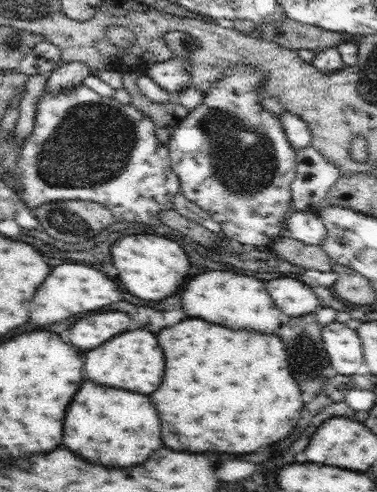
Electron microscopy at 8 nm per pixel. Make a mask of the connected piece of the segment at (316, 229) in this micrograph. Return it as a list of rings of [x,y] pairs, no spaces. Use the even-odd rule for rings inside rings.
[[[290,211],[284,226],[284,234],[309,245],[320,245],[326,239],[325,224],[316,212]]]

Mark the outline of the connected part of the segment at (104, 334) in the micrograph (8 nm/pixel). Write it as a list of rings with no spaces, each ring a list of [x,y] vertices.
[[[100,312],[86,316],[70,328],[70,340],[74,346],[92,350],[98,344],[104,344],[116,334],[122,334],[128,328],[130,318],[124,312]]]

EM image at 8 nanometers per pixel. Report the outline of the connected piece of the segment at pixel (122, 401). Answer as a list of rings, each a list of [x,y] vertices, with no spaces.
[[[84,380],[64,420],[64,446],[88,462],[108,468],[126,468],[142,464],[154,450],[162,446],[160,418],[150,402],[150,396],[138,392],[126,392],[118,388],[106,388]]]

